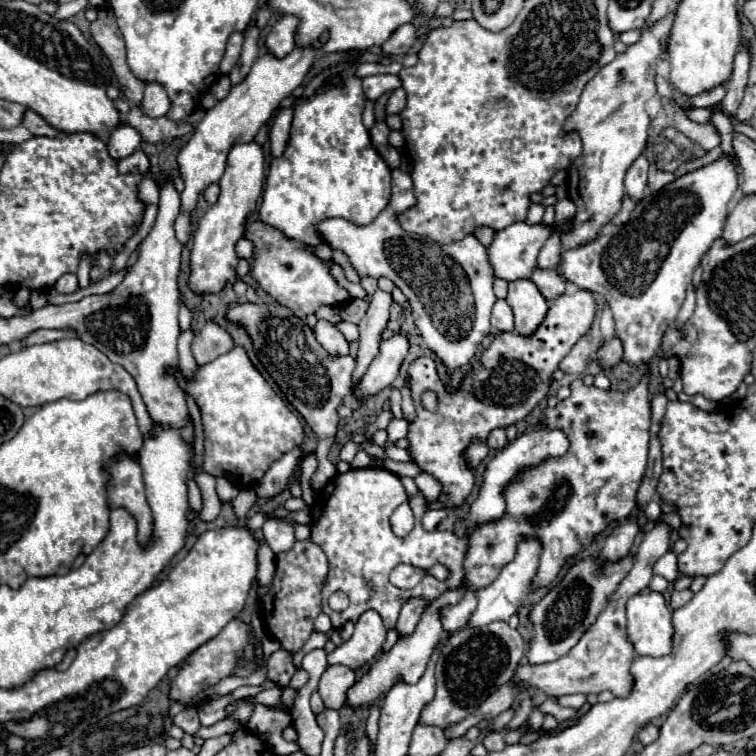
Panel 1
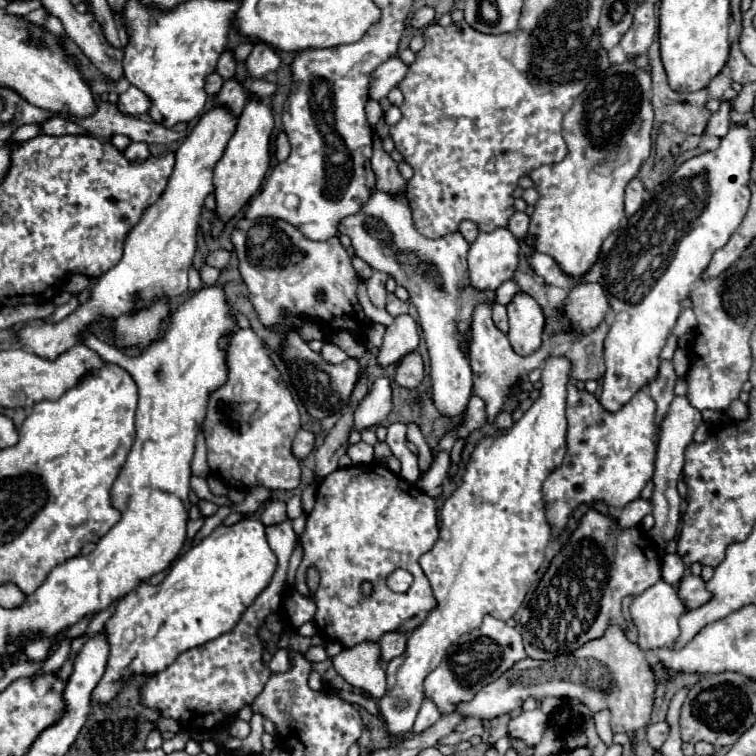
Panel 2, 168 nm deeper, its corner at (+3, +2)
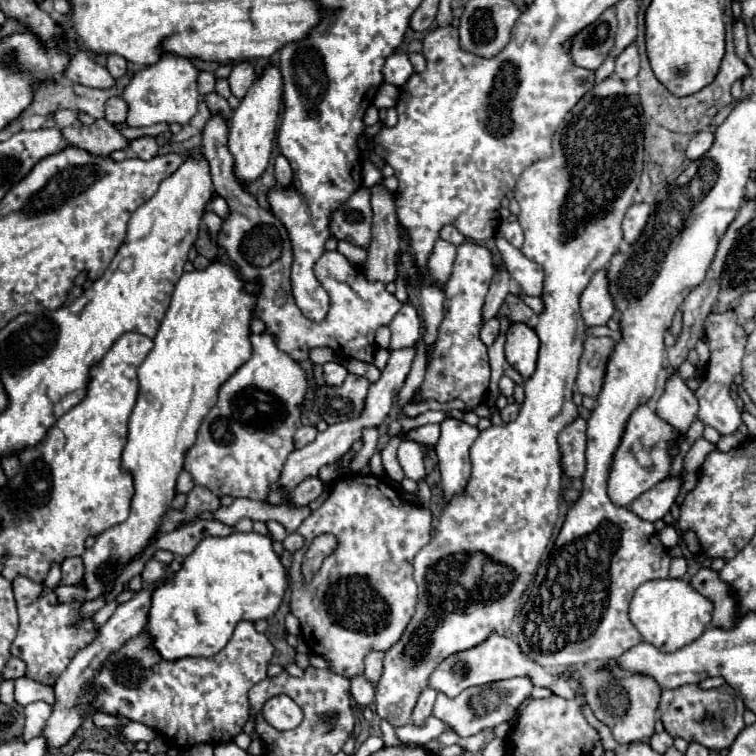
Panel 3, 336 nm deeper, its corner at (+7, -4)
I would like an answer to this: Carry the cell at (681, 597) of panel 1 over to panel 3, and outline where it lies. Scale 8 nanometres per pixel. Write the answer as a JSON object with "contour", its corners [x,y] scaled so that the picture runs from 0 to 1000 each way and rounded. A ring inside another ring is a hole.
{"contour":[[[926,753],[915,766],[913,776],[931,787],[942,800],[942,827],[944,829],[968,829],[971,827],[971,806],[974,806],[974,790],[968,779],[950,766],[947,755]]]}

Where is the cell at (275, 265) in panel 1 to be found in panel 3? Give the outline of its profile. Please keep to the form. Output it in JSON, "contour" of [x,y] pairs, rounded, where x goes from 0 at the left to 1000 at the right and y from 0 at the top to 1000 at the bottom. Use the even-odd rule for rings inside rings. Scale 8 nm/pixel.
{"contour":[[[280,149],[267,179],[267,202],[278,216],[286,255],[304,271],[304,287],[294,295],[288,324],[315,353],[315,361],[325,374],[325,385],[339,393],[336,419],[349,425],[352,440],[362,446],[365,459],[384,470],[389,478],[402,478],[413,459],[437,459],[447,470],[492,480],[497,464],[495,440],[503,430],[513,430],[519,425],[532,401],[519,388],[513,388],[505,374],[487,374],[479,356],[474,358],[468,351],[463,351],[452,335],[431,332],[418,345],[415,364],[437,390],[437,411],[423,427],[405,422],[386,390],[384,353],[389,337],[381,308],[376,306],[376,298],[360,284],[360,279],[347,276],[339,263],[323,250],[323,245],[310,234],[310,210],[304,208],[299,189],[302,160],[294,149]]]}

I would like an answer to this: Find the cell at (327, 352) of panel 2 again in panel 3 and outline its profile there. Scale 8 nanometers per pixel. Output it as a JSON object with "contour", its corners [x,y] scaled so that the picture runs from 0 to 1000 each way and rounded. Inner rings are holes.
{"contour":[[[429,480],[429,501],[434,509],[450,509],[458,496],[460,491],[450,480]]]}

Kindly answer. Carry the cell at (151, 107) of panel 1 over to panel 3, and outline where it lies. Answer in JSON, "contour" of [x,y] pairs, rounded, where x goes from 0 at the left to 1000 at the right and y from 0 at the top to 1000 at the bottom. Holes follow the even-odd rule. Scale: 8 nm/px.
{"contour":[[[146,128],[146,134],[140,134],[140,160],[159,165],[167,163],[169,155],[169,139],[161,128]]]}

